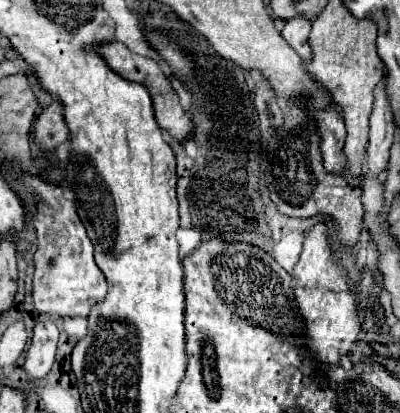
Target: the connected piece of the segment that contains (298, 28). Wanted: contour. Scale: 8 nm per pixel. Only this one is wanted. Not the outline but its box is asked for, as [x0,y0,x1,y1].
[282,18,312,62]

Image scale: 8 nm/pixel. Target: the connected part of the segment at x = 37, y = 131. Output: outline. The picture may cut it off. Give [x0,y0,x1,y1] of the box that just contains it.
[34,100,68,152]

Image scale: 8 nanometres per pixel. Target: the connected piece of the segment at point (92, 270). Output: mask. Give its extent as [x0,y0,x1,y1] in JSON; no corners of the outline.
[22,174,106,318]

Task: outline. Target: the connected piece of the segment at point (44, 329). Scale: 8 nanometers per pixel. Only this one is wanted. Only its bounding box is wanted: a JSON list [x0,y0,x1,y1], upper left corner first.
[24,322,58,378]

